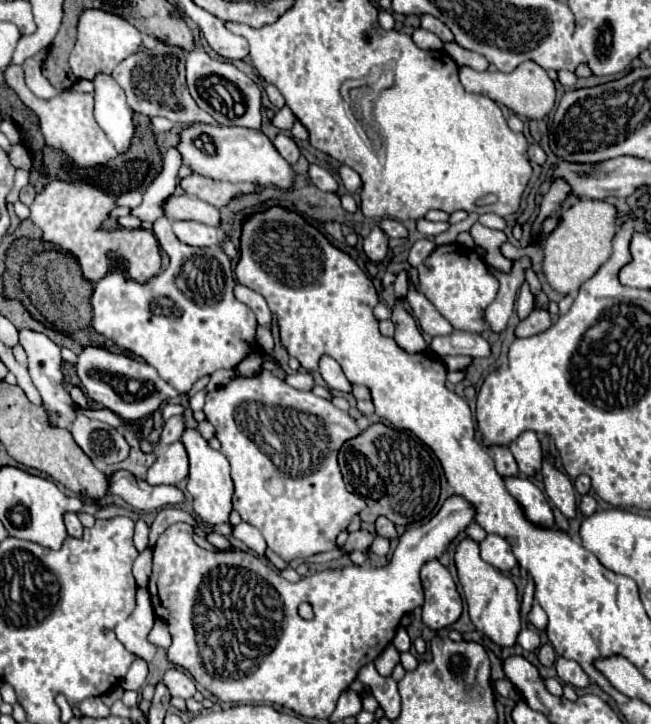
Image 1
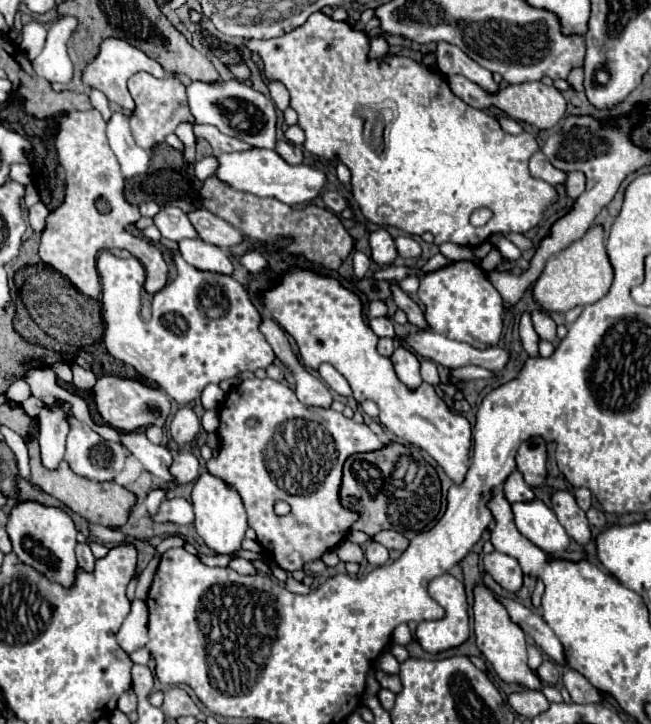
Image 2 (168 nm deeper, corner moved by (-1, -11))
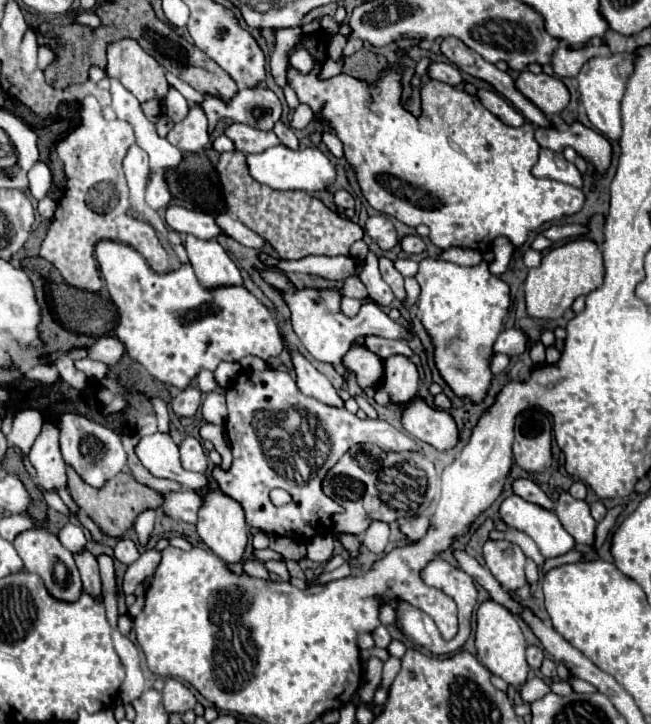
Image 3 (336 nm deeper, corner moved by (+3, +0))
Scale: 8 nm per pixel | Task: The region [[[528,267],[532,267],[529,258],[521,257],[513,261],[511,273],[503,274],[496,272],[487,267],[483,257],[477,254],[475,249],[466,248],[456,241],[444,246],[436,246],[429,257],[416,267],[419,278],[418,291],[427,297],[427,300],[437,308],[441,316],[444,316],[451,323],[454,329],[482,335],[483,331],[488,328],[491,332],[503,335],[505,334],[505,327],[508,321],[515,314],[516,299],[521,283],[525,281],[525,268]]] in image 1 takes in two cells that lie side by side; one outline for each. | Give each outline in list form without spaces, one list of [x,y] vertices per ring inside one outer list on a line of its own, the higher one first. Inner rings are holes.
[[[456,242],[436,246],[417,268],[418,288],[421,294],[437,308],[454,329],[482,335],[487,329],[484,312],[497,296],[500,284],[487,263],[475,249]]]
[[[521,257],[513,261],[511,273],[503,274],[491,269],[500,284],[496,298],[484,312],[484,320],[491,332],[505,334],[505,327],[515,314],[516,299],[521,283],[525,281],[525,268],[528,267],[532,267],[529,258]]]

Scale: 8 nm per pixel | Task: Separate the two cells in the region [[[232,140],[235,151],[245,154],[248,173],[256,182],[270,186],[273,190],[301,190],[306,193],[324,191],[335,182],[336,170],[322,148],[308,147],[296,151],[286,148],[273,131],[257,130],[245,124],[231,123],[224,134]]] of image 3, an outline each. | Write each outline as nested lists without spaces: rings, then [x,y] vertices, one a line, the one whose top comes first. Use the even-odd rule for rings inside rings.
[[[231,123],[224,128],[224,134],[232,140],[235,151],[244,154],[262,153],[271,146],[280,144],[273,131],[257,130],[245,124]]]
[[[282,143],[271,146],[262,153],[245,154],[248,173],[256,182],[270,186],[273,190],[301,190],[306,193],[324,191],[335,182],[336,170],[322,148],[308,147],[296,151]]]

